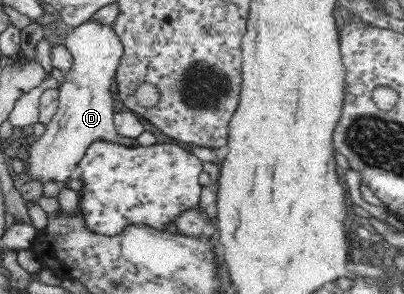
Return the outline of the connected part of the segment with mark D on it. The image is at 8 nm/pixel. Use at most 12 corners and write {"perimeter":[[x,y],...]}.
{"perimeter":[[90,19],[66,32],[72,67],[29,148],[28,175],[68,180],[94,140],[113,124],[124,44]]}

